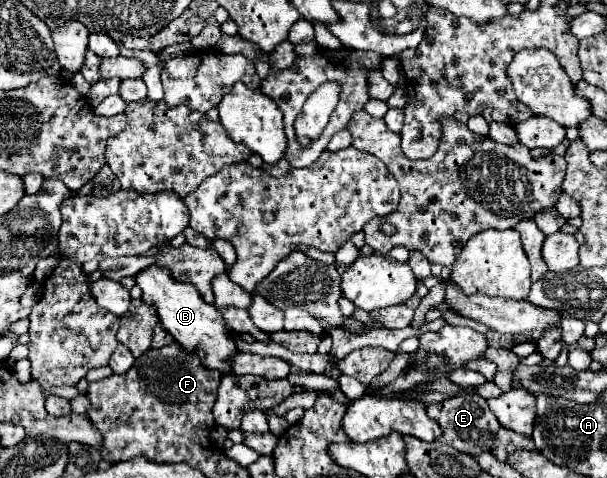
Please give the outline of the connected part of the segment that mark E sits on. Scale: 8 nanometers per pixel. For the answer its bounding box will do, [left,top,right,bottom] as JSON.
[426,393,536,461]

